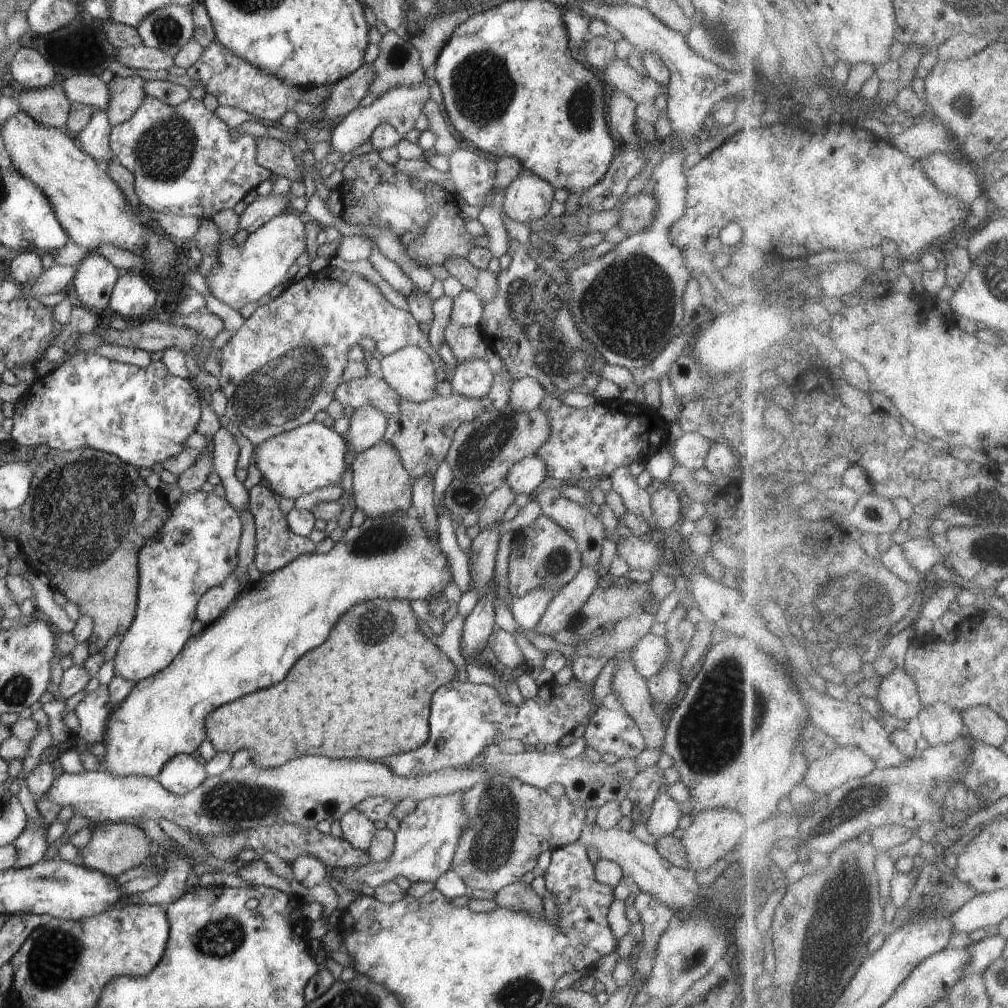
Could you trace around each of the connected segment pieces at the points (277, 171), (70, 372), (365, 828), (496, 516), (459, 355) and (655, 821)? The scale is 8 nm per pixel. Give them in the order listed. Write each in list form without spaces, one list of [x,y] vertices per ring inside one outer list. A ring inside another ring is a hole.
[[[270,137],[256,138],[258,140],[258,152],[256,152],[256,162],[267,168],[274,178],[284,176],[291,182],[294,180],[302,181],[300,166],[294,159],[297,150],[293,149],[288,143],[283,143],[278,139]]]
[[[82,351],[27,385],[14,406],[11,439],[20,446],[47,445],[58,452],[86,446],[118,456],[134,468],[151,468],[180,454],[200,420],[200,396],[188,379],[172,376],[164,363],[152,361],[146,367],[110,360],[95,351]]]
[[[352,809],[340,819],[343,837],[354,848],[367,851],[377,831],[373,822],[364,814]]]
[[[502,480],[498,488],[486,497],[484,508],[479,512],[478,525],[481,530],[490,528],[492,524],[501,524],[504,512],[514,503],[514,497],[517,494],[512,492],[512,488]]]
[[[449,320],[444,330],[444,340],[452,350],[456,364],[462,364],[464,360],[472,360],[472,358],[487,360],[486,349],[490,346],[479,325],[464,328]]]
[[[667,793],[660,794],[654,800],[645,824],[648,831],[659,839],[674,833],[681,816],[682,803],[673,800]]]

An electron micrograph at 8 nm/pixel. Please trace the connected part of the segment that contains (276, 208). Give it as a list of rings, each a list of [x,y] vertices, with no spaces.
[[[273,193],[258,196],[251,204],[247,204],[244,212],[239,216],[240,229],[246,232],[256,232],[260,226],[264,226],[278,214],[291,209],[291,198],[289,194],[275,195]]]

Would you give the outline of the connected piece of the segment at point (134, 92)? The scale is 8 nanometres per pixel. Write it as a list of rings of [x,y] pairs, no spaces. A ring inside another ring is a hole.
[[[109,69],[100,74],[100,79],[110,91],[110,104],[106,110],[109,123],[114,127],[132,118],[146,96],[146,80],[140,76],[116,76]]]

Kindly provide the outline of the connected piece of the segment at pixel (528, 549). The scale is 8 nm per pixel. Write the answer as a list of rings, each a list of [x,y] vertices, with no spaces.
[[[541,514],[530,525],[518,530],[512,541],[508,565],[508,590],[513,597],[526,596],[526,592],[532,592],[534,588],[544,588],[544,586],[555,589],[564,588],[568,582],[572,582],[578,576],[583,567],[576,541],[564,528],[560,528],[556,521],[550,520],[546,515]]]

